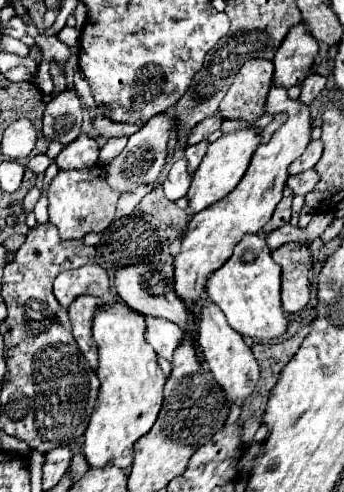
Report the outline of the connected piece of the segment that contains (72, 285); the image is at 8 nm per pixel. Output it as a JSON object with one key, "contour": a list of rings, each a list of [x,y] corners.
{"contour":[[[86,264],[78,270],[60,272],[54,280],[54,296],[56,300],[68,308],[76,296],[102,296],[108,290],[108,274],[98,264]]]}

